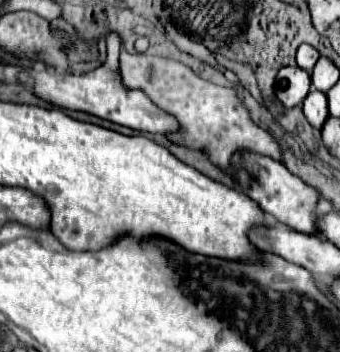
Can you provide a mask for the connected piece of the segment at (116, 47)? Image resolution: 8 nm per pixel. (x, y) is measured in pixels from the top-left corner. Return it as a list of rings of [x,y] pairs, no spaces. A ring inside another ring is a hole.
[[[108,32],[108,60],[104,66],[82,74],[82,76],[74,76],[74,74],[48,74],[46,70],[34,70],[34,68],[26,68],[26,72],[30,74],[30,78],[34,80],[32,84],[32,92],[54,104],[60,108],[68,108],[68,110],[82,110],[88,114],[94,114],[98,118],[110,120],[114,124],[120,126],[128,126],[132,130],[140,130],[140,132],[160,132],[160,134],[168,134],[174,132],[174,128],[178,128],[174,116],[164,114],[160,108],[152,106],[152,102],[144,96],[144,92],[140,90],[124,90],[120,84],[120,76],[118,76],[118,54],[120,54],[120,36],[116,32]]]

